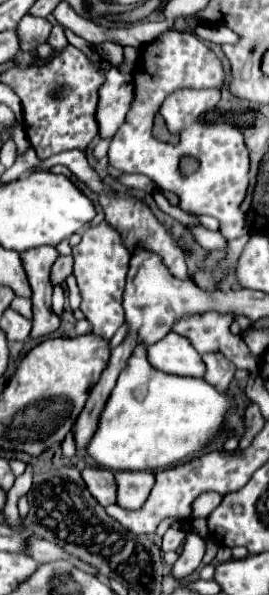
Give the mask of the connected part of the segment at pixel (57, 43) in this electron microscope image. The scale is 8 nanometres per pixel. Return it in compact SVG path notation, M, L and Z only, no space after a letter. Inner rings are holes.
M55 25L55 27L53 27L51 37L49 37L49 41L47 41L47 43L51 45L53 53L59 53L59 51L63 51L63 49L65 49L67 39L65 39L65 35L63 35L63 27L61 27L61 25Z

